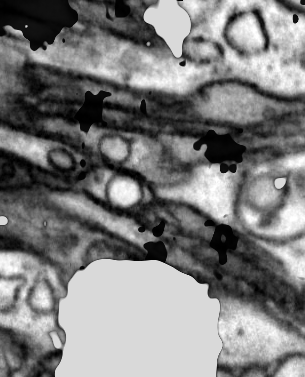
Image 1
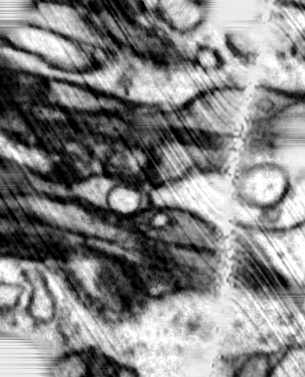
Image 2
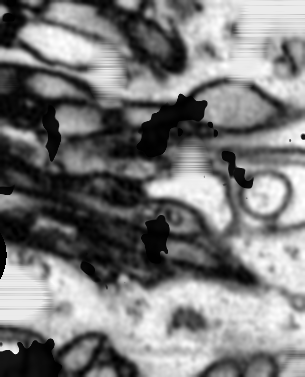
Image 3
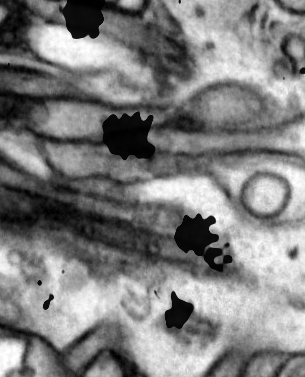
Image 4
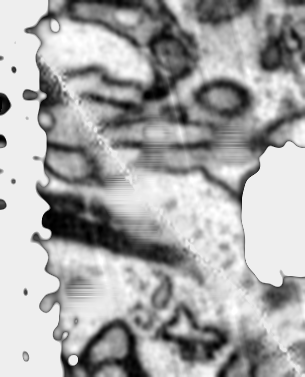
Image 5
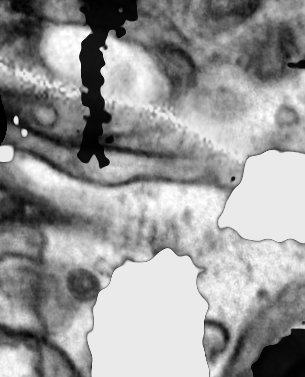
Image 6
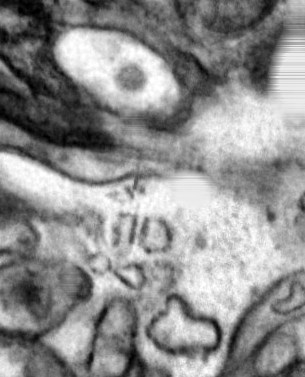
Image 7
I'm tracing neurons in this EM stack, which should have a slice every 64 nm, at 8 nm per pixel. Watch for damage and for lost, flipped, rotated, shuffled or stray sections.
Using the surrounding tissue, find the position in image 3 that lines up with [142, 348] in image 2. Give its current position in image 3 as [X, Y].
[142, 340]

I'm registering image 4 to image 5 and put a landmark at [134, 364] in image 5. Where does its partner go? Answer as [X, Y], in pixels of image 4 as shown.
[129, 356]

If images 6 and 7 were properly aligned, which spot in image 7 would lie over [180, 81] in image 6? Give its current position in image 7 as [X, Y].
[188, 83]

